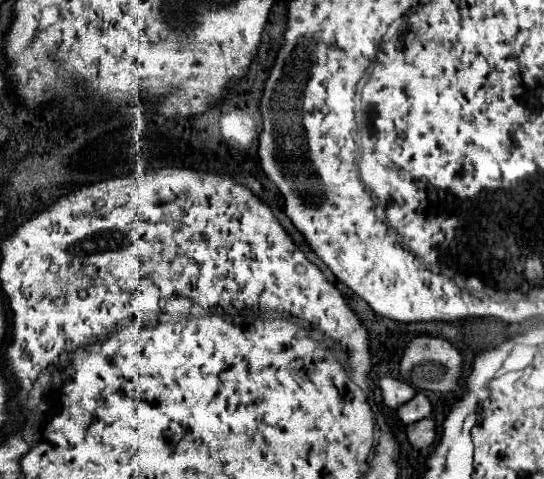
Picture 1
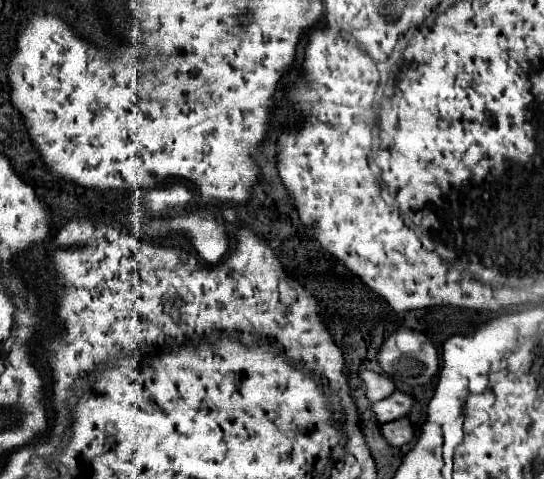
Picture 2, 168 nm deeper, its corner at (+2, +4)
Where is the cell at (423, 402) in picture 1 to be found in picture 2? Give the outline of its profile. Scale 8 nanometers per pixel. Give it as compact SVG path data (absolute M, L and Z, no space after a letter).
M395 391L389 397L373 403L371 411L373 411L373 419L379 425L383 425L383 423L389 423L389 421L405 417L411 411L411 407L413 407L413 399L407 393Z

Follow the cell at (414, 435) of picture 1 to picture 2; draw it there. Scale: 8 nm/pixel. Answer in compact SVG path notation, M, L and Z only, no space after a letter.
M407 417L397 419L397 421L389 421L381 425L381 435L385 437L385 441L393 447L401 447L405 443L409 443L413 439L413 427L409 423Z

